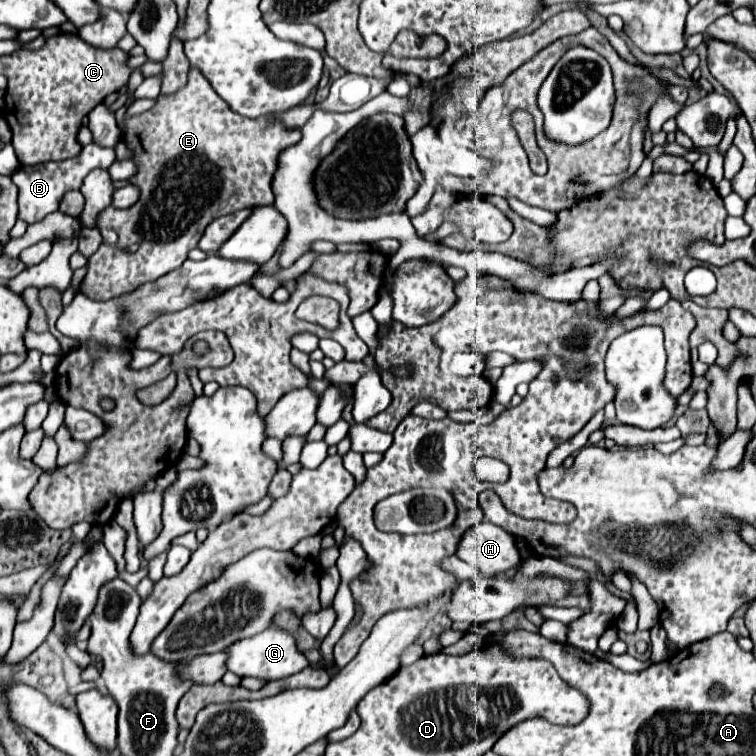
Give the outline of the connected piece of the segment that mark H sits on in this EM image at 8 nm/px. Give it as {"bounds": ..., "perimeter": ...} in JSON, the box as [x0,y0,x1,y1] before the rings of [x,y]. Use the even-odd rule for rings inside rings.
{"bounds":[456,521,520,577],"perimeter":[[[480,521],[462,537],[456,555],[482,571],[482,577],[494,577],[516,567],[520,553],[514,535],[494,523]]]}

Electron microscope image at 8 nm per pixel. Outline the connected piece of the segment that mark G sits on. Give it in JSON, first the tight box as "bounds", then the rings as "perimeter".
{"bounds":[228,627,310,679],"perimeter":[[[270,627],[264,633],[258,633],[254,637],[242,639],[234,645],[228,647],[228,671],[236,673],[238,677],[262,677],[262,679],[282,679],[288,675],[294,675],[306,667],[310,667],[310,663],[304,659],[302,653],[298,653],[294,637],[282,629]]]}

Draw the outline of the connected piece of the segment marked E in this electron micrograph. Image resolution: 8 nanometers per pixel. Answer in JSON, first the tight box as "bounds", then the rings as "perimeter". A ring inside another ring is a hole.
{"bounds":[82,69,302,299],"perimeter":[[[190,69],[190,77],[188,77],[188,85],[184,89],[180,89],[178,93],[174,95],[160,95],[154,109],[142,113],[142,115],[136,115],[136,117],[130,117],[126,123],[124,123],[124,143],[134,151],[134,161],[138,163],[140,171],[138,175],[134,175],[130,179],[130,183],[138,185],[142,195],[140,195],[140,201],[136,205],[132,205],[130,209],[116,209],[113,206],[106,208],[100,213],[100,219],[98,219],[98,229],[102,231],[102,237],[104,237],[104,247],[100,247],[92,257],[90,257],[90,263],[88,263],[88,273],[84,275],[84,285],[82,285],[82,293],[88,295],[90,299],[114,299],[114,295],[124,295],[126,291],[134,291],[134,287],[140,287],[142,283],[148,283],[148,281],[154,281],[158,279],[160,275],[166,275],[166,271],[174,271],[178,269],[186,257],[188,257],[188,251],[194,249],[204,233],[204,229],[218,217],[222,215],[230,215],[238,209],[254,209],[258,205],[272,205],[274,203],[274,193],[272,193],[272,187],[270,187],[270,179],[274,179],[274,171],[278,169],[278,155],[286,149],[286,147],[292,147],[294,143],[298,143],[298,139],[302,139],[302,133],[300,129],[286,129],[286,127],[278,127],[278,125],[272,125],[268,121],[270,117],[260,117],[260,119],[246,119],[242,115],[236,115],[234,111],[230,111],[230,107],[226,107],[226,103],[216,95],[216,91],[212,89],[212,85],[204,79],[204,75],[198,71],[198,69]],[[132,243],[138,243],[138,251],[136,253],[130,253],[128,247]]]}

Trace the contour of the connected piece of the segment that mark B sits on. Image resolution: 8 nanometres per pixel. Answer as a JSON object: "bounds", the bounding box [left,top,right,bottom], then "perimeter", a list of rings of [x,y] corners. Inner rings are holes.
{"bounds":[12,143,114,225],"perimeter":[[[90,143],[82,149],[82,153],[78,157],[66,159],[66,161],[48,161],[48,163],[38,163],[34,167],[26,167],[22,165],[14,175],[12,181],[18,187],[18,219],[26,221],[28,225],[42,221],[48,213],[58,211],[58,205],[62,201],[62,197],[68,191],[80,189],[84,177],[92,171],[92,169],[108,169],[114,163],[114,149],[110,147],[98,147],[96,143]]]}

